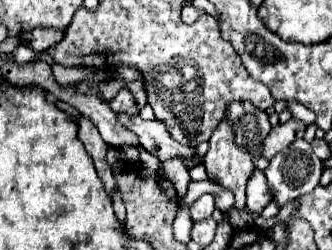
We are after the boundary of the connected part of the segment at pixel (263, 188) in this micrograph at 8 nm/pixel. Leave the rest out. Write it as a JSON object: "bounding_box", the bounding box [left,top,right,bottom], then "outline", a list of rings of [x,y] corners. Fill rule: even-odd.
{"bounding_box":[247,170,273,214],"outline":[[[257,170],[255,174],[251,174],[251,180],[247,180],[247,208],[253,214],[259,214],[271,200],[273,196],[271,196],[271,190],[267,188],[265,174]]]}

